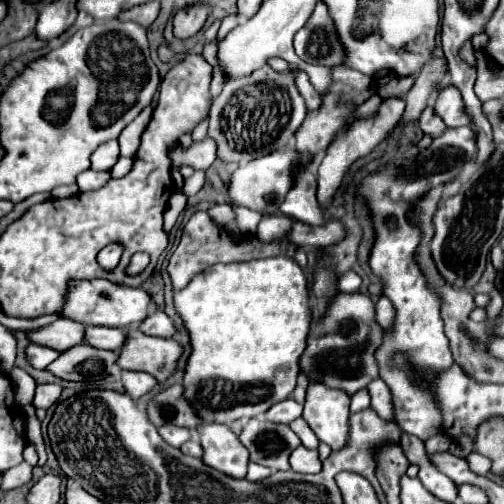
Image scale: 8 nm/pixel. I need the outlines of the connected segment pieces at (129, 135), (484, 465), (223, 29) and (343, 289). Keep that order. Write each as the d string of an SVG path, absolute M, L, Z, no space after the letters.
M146 107L146 109L142 109L142 113L132 123L128 123L122 129L122 133L118 135L118 145L120 145L122 157L134 157L136 155L136 151L140 147L140 137L144 133L144 129L148 127L150 115L152 115L152 107Z
M470 453L466 457L466 461L468 461L470 471L474 471L478 475L490 475L490 461L488 461L488 457L484 457L480 453Z
M229 15L225 17L217 33L218 44L224 40L227 33L237 26L237 15Z
M346 271L346 273L340 277L340 281L338 281L338 291L340 291L340 293L358 293L360 283L362 283L362 279L360 279L358 273Z

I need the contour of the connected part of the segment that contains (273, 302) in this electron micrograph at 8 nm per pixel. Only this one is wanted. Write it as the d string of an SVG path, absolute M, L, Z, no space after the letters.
M280 255L246 263L212 265L174 295L174 307L184 321L192 345L182 381L184 397L200 417L200 425L228 425L242 417L252 419L292 395L298 377L298 359L306 347L312 315L306 279L294 259Z

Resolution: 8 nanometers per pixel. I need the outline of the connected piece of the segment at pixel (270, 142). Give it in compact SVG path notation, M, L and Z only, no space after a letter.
M264 65L250 75L230 77L222 93L210 107L208 133L218 143L218 157L224 161L252 161L272 151L284 149L292 143L300 121L304 121L306 103L296 87L296 67L288 65L286 71L278 73Z

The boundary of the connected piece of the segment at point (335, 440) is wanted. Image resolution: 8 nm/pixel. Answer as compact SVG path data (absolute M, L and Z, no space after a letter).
M310 385L306 393L304 419L318 435L322 443L328 443L332 451L340 451L348 445L350 435L350 397L344 391L328 389L326 385Z

